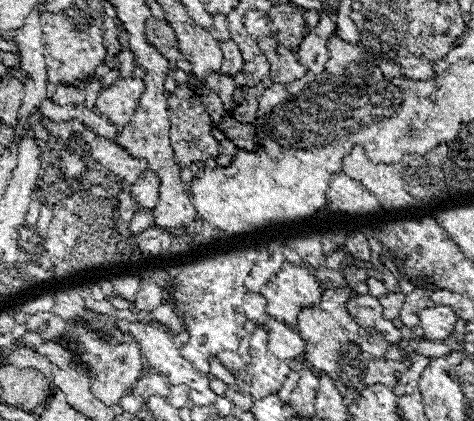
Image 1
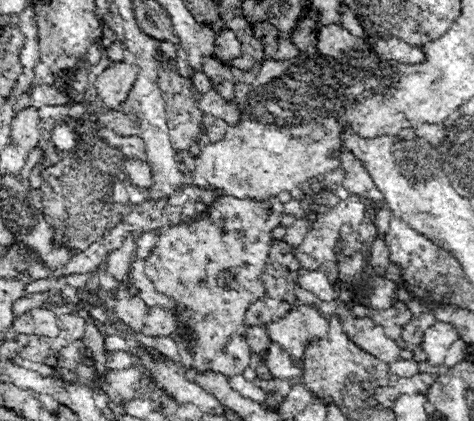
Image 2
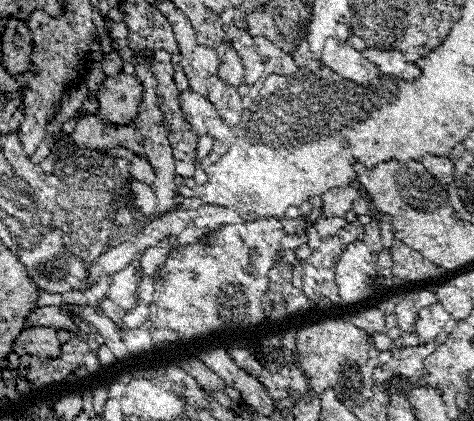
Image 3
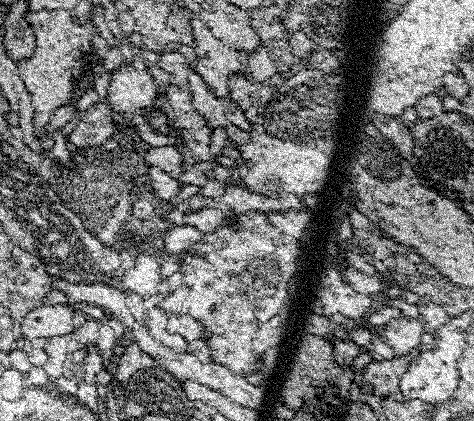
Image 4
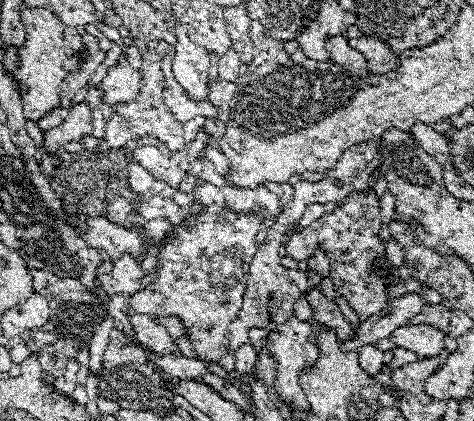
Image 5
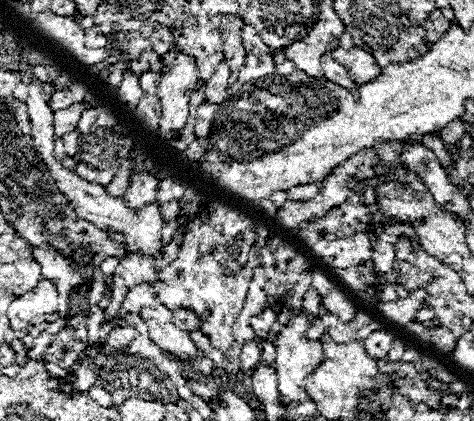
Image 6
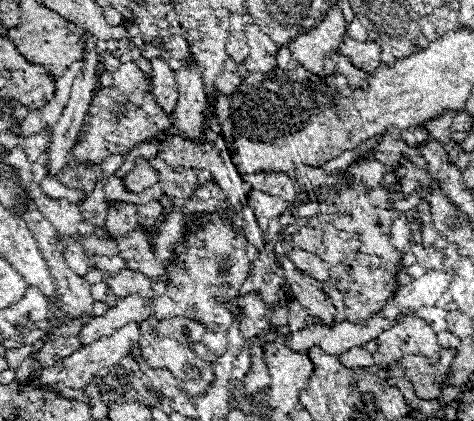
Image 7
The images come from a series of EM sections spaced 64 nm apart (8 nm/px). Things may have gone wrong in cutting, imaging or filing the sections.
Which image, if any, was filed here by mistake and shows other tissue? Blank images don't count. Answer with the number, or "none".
none

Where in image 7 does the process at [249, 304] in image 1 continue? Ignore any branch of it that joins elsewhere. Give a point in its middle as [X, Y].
[242, 364]

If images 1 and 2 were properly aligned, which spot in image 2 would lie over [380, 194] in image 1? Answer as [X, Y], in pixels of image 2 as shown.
[373, 166]

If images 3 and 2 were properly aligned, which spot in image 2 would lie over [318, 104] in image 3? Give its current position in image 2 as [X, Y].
[314, 88]

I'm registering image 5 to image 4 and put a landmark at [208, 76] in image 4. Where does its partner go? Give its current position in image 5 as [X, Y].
[185, 71]

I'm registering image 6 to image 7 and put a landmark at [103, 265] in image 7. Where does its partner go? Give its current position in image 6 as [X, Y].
[115, 252]

